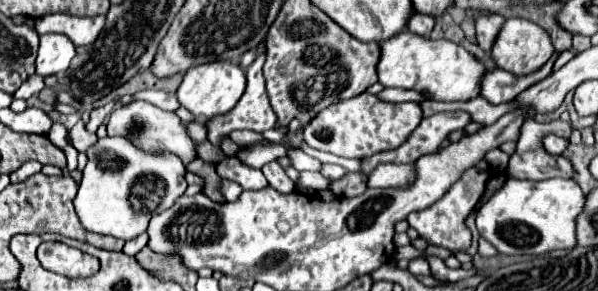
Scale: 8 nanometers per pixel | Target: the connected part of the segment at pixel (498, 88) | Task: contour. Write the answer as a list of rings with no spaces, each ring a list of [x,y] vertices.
[[[554,53],[550,57],[550,61],[546,61],[546,65],[542,65],[542,69],[538,69],[526,77],[514,77],[512,73],[506,73],[502,69],[490,69],[480,83],[482,97],[486,97],[490,103],[496,103],[496,105],[510,101],[512,97],[516,97],[518,93],[528,89],[532,83],[550,75],[550,71],[556,63],[556,57],[560,57],[560,53]]]

